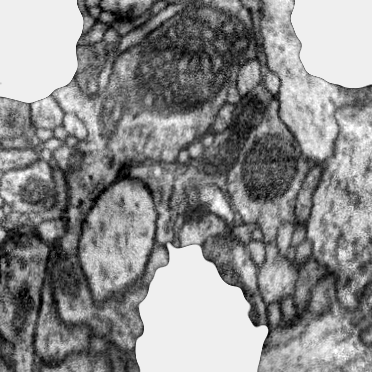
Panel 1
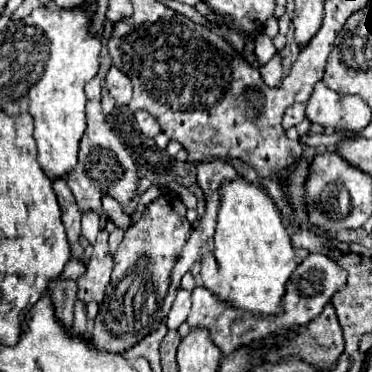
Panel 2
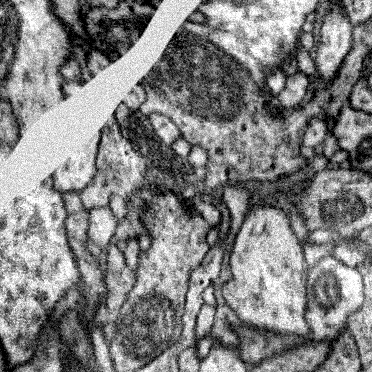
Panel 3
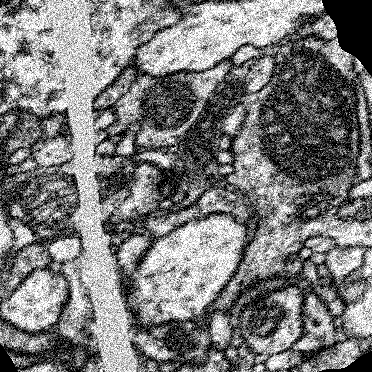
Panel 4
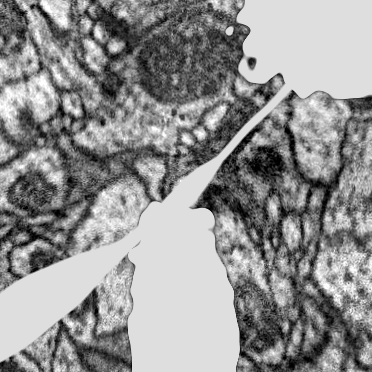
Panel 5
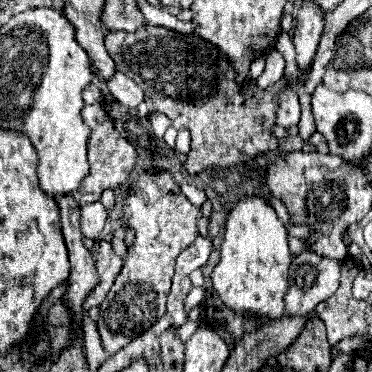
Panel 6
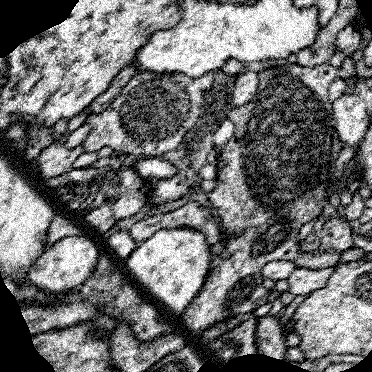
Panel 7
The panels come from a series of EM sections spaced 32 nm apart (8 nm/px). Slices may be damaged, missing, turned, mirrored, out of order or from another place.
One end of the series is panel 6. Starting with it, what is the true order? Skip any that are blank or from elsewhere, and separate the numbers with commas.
6, 3, 5, 2, 4, 1, 7

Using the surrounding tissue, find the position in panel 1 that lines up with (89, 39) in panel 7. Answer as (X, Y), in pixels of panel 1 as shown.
(369, 181)

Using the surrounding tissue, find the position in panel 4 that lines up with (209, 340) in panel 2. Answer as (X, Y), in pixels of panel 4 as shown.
(58, 304)

